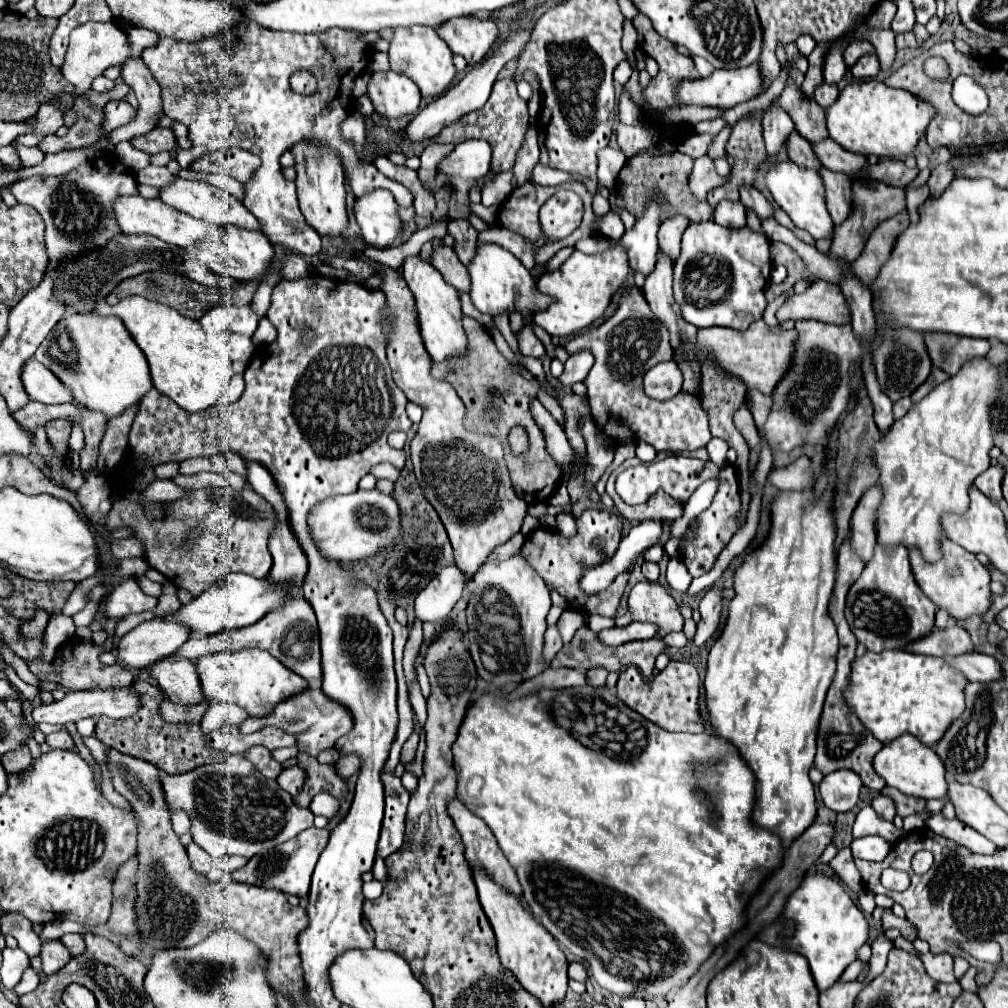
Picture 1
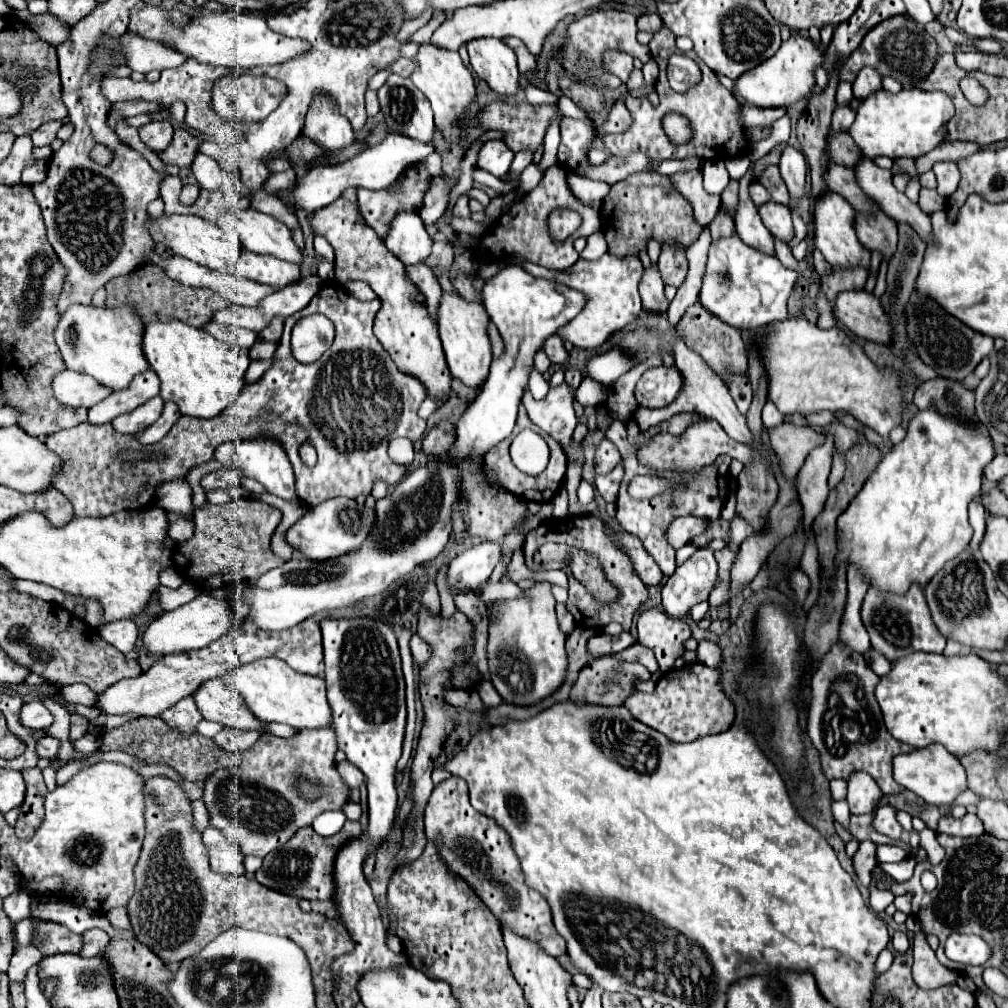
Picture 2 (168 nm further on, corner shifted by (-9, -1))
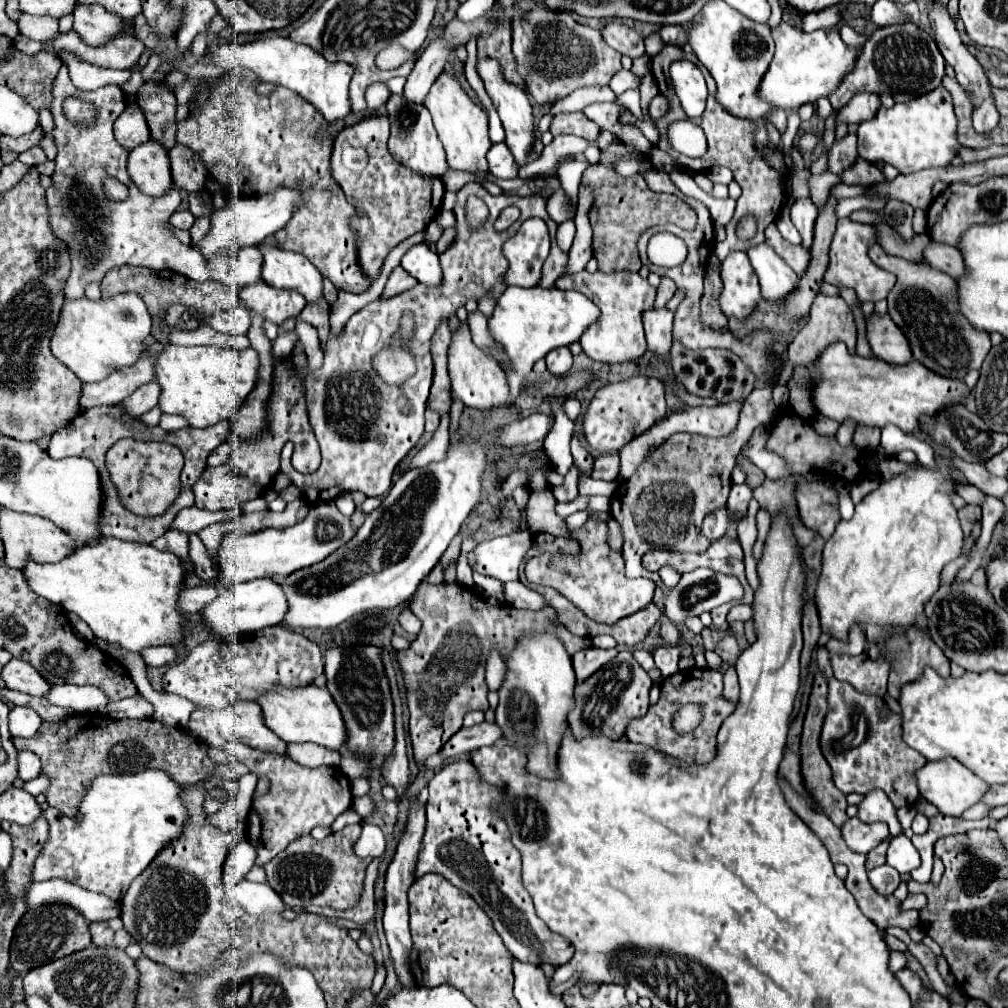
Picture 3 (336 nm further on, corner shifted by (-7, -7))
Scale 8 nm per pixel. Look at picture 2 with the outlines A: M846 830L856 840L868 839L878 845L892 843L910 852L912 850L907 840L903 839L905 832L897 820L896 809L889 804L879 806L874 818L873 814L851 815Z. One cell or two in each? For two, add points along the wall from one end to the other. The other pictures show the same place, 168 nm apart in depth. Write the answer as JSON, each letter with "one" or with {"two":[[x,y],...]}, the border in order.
{"A":{"two":[[873,818],[870,826],[874,830],[893,839],[902,839]]}}

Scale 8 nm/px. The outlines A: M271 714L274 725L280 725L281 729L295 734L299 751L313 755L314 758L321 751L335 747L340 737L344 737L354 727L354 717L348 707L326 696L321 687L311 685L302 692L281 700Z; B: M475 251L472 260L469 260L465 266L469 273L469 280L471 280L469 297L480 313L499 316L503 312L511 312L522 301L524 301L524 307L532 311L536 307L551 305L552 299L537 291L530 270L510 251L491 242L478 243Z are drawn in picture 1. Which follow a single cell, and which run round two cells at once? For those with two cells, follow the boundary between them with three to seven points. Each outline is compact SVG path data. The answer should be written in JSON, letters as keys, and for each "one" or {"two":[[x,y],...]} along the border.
{"A":"one","B":"one"}

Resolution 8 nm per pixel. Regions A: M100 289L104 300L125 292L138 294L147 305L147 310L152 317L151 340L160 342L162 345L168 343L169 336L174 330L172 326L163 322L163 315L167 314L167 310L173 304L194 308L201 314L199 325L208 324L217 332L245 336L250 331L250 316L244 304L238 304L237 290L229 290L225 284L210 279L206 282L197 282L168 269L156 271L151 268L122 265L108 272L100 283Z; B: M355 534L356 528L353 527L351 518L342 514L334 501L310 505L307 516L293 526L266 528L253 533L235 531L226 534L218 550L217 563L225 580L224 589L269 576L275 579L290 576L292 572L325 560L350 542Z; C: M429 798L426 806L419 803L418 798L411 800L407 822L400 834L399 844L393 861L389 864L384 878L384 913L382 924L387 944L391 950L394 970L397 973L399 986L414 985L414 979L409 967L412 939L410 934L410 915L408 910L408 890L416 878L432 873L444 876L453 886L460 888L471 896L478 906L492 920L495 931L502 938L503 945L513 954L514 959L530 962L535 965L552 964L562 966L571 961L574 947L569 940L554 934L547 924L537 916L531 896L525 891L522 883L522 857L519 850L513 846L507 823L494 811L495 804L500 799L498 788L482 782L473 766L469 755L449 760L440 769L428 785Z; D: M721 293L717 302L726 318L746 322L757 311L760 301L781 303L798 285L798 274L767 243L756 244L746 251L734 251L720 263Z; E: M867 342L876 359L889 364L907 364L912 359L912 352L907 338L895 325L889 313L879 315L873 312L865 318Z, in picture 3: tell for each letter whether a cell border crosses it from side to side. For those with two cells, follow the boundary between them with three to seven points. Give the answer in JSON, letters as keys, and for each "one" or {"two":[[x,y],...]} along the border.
{"A":{"two":[[237,303],[229,308],[214,311],[207,318],[208,323]]},"B":"one","C":{"two":[[426,806],[426,822],[414,868],[414,875],[416,877]]},"D":{"two":[[746,251],[746,256],[754,269],[764,300]]},"E":"one"}

